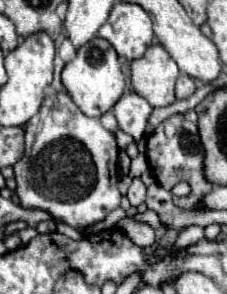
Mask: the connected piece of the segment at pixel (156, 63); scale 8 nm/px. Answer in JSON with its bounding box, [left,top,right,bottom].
[131,43,179,107]

